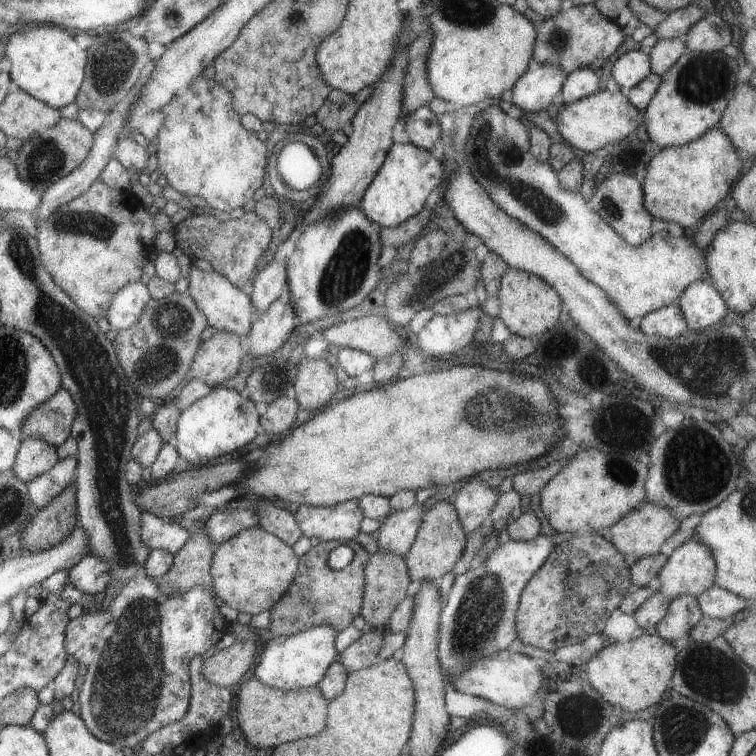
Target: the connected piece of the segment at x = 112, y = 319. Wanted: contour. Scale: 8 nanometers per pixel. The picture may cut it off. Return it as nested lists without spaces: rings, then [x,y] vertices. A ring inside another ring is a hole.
[[[141,280],[120,288],[108,306],[107,319],[111,328],[118,332],[136,324],[150,300],[148,288]]]

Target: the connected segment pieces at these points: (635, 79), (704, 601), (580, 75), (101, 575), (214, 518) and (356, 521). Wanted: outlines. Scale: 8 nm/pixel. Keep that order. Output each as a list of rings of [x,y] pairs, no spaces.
[[[625,50],[612,68],[611,78],[614,78],[620,88],[634,88],[651,72],[650,56],[642,50]]]
[[[710,586],[697,598],[699,607],[704,616],[715,619],[725,619],[726,617],[740,617],[744,610],[749,607],[747,600],[740,595],[734,594],[729,590]]]
[[[590,66],[578,68],[568,75],[556,100],[564,105],[591,96],[600,89],[600,76],[602,76],[602,68]]]
[[[88,554],[68,570],[67,584],[83,594],[96,595],[106,591],[110,578],[110,562],[96,554]]]
[[[242,508],[218,509],[210,516],[210,520],[204,526],[204,532],[208,534],[210,542],[218,546],[232,536],[236,536],[242,530],[259,527],[256,508],[252,510],[242,510]]]
[[[354,500],[328,507],[302,504],[293,511],[300,531],[307,538],[318,538],[322,542],[340,541],[342,544],[356,537],[364,518]]]

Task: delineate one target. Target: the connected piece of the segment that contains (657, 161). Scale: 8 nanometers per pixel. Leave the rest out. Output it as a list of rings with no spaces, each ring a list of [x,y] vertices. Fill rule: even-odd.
[[[718,126],[711,128],[692,142],[661,149],[648,162],[642,184],[644,208],[654,220],[662,220],[666,227],[672,224],[684,229],[696,227],[730,194],[746,166],[728,135]]]

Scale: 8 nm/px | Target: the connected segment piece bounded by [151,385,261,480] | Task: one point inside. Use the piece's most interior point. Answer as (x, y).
(221, 422)

